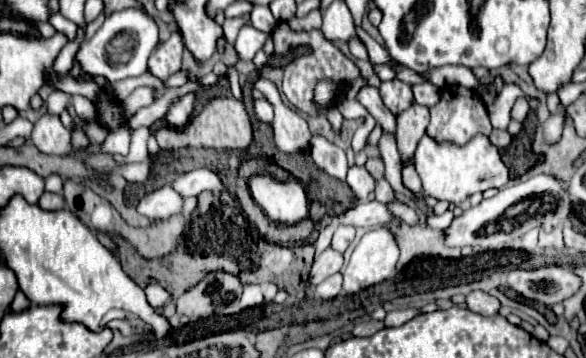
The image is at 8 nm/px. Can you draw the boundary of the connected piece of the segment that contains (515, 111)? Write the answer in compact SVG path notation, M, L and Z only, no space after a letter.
M518 98L518 100L514 102L514 106L512 106L512 112L510 112L510 116L512 116L512 120L524 122L524 118L528 116L528 110L530 110L530 106L528 106L528 100L526 100L526 98Z

